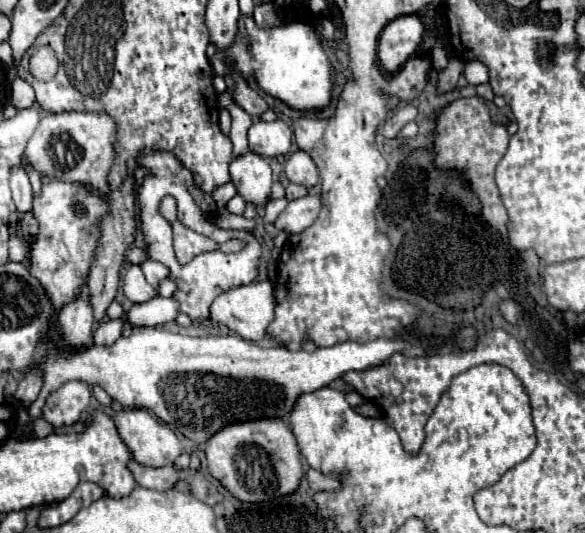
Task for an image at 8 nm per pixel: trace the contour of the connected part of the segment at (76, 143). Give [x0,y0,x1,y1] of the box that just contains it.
[26,113,118,193]

